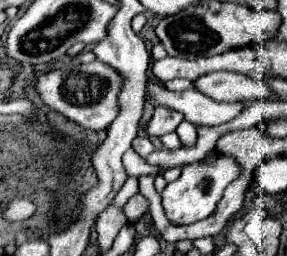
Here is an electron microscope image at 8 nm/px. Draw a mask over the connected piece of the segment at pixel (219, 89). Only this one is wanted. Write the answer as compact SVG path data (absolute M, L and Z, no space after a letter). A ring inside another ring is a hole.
M230 71L202 75L194 85L200 93L224 103L254 103L266 101L270 97L270 89L264 81L256 81Z

